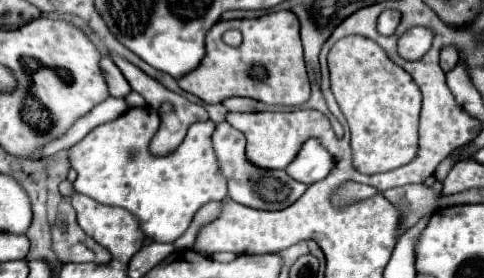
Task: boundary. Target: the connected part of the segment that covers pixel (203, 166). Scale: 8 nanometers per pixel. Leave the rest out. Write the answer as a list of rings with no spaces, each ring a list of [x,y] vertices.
[[[149,105],[141,109],[129,109],[127,113],[117,117],[117,121],[109,121],[95,127],[83,141],[73,145],[69,149],[69,163],[77,171],[77,181],[73,183],[77,193],[83,193],[95,199],[97,203],[107,203],[131,211],[141,221],[141,229],[147,237],[151,237],[157,243],[173,243],[187,231],[193,215],[201,205],[227,197],[227,181],[221,175],[217,155],[211,145],[211,135],[215,131],[213,121],[199,121],[189,125],[183,143],[163,157],[149,153],[149,141],[153,139],[157,129],[159,115],[155,109],[151,109]]]

